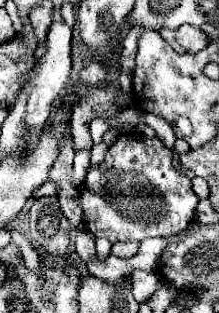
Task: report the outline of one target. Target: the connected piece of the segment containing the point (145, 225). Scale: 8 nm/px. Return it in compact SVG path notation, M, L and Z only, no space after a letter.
M122 134L106 152L102 164L92 166L86 175L84 184L79 188L78 204L84 210L86 228L94 238L108 238L112 244L116 242L142 242L152 236L174 236L188 228L194 220L198 196L192 192L192 184L188 176L182 176L172 166L174 154L166 148L158 138Z

